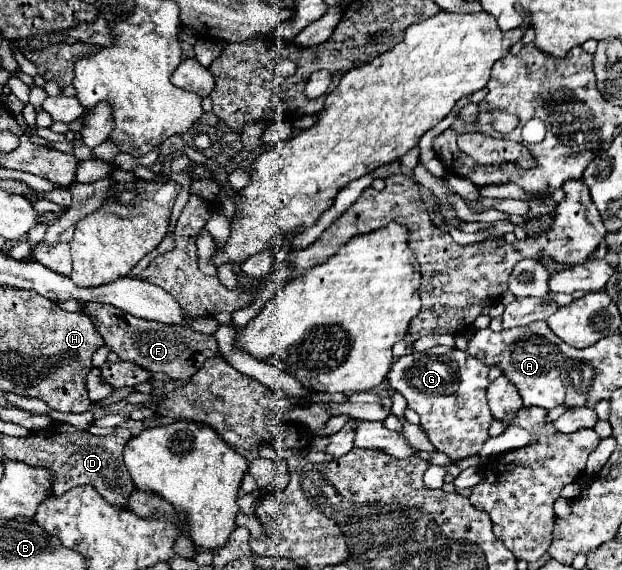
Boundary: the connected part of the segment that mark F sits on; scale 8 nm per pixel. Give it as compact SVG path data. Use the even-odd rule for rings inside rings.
M81 302L81 312L85 312L97 332L103 336L105 346L119 356L119 360L135 362L137 366L145 368L151 374L167 374L173 380L187 382L207 358L217 356L217 340L209 334L195 332L185 326L169 326L161 322L151 322L143 318L135 318L125 310L119 310L109 304L97 304L97 302Z

